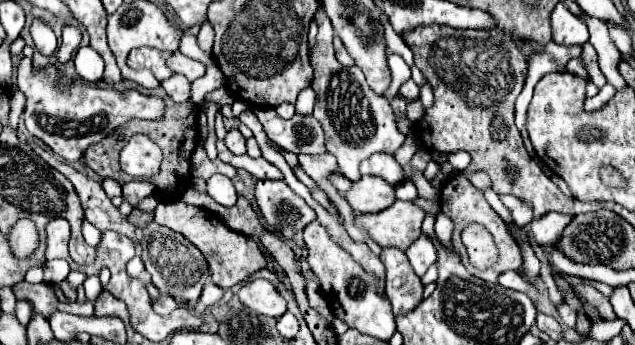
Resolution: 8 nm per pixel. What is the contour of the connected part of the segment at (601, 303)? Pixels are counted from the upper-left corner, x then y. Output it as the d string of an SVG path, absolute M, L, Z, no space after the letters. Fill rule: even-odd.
M589 280L583 282L583 284L573 286L573 290L575 290L581 298L585 298L585 300L599 312L599 316L601 316L603 320L615 320L615 314L613 314L613 308L611 308L607 296L603 296Z

